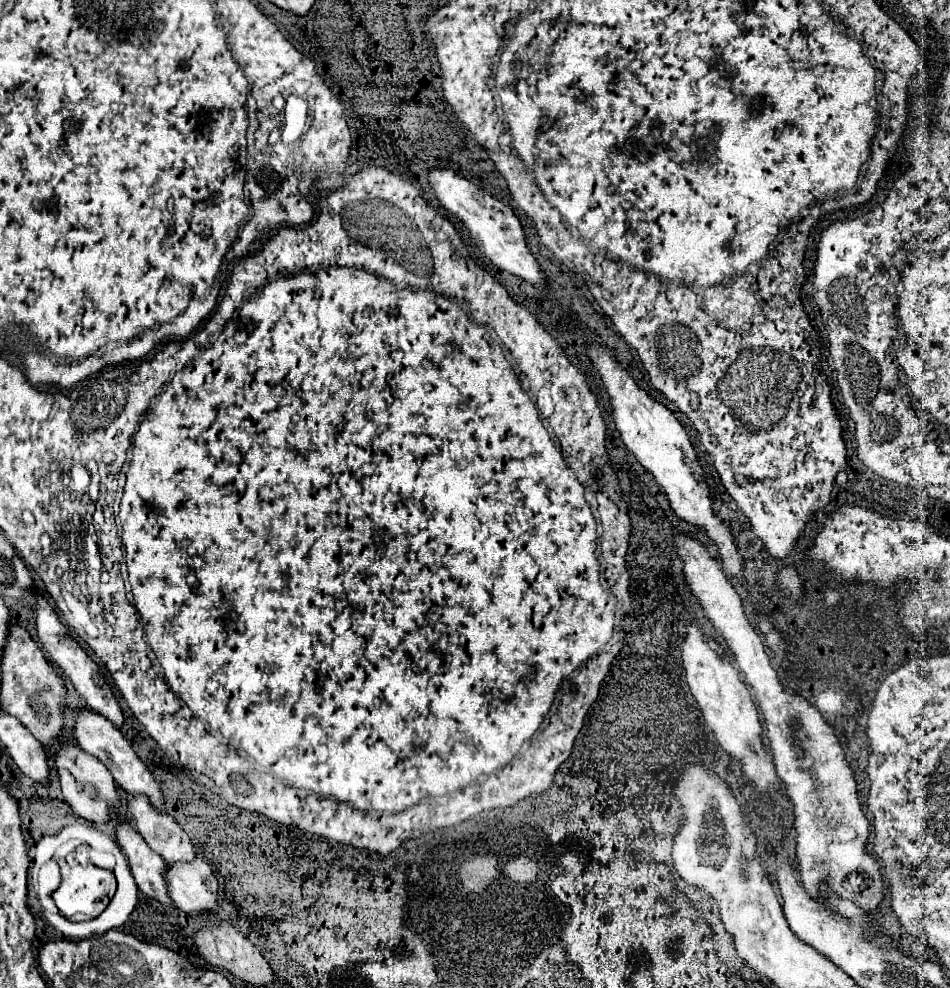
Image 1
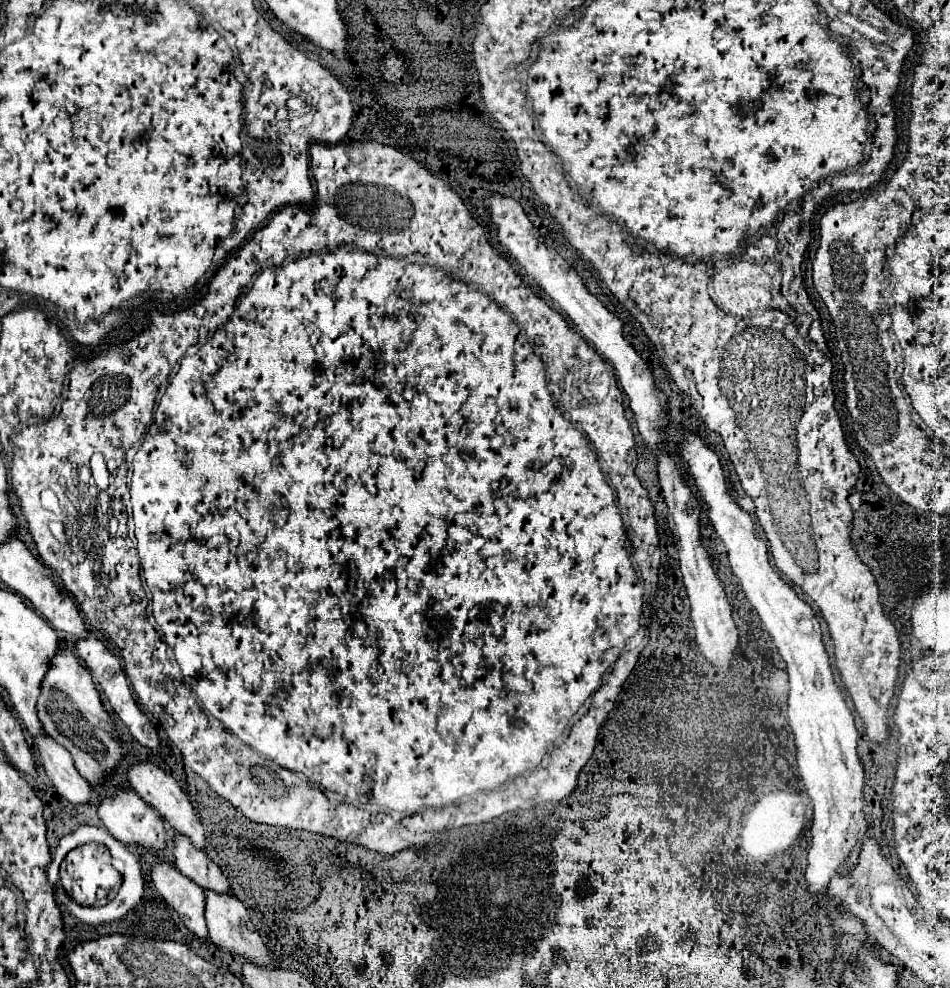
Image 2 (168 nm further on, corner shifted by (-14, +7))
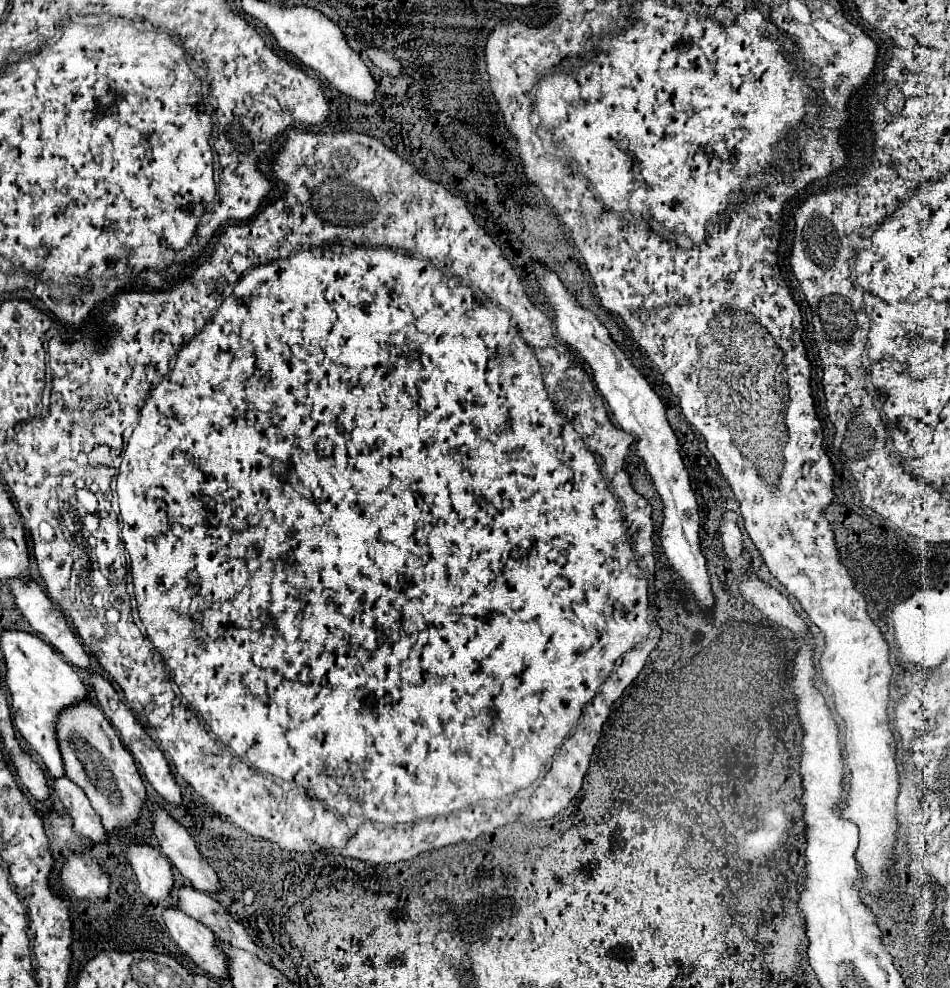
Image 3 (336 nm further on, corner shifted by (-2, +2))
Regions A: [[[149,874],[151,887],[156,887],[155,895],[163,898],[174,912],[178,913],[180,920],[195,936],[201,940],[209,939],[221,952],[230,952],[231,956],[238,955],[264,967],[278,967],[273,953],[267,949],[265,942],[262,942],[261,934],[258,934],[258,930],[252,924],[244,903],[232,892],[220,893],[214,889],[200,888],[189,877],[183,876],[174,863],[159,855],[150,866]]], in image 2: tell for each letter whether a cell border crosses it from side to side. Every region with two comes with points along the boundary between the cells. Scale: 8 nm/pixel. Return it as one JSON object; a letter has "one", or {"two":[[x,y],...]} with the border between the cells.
{"A":{"two":[[203,889],[204,919],[208,938]]}}

